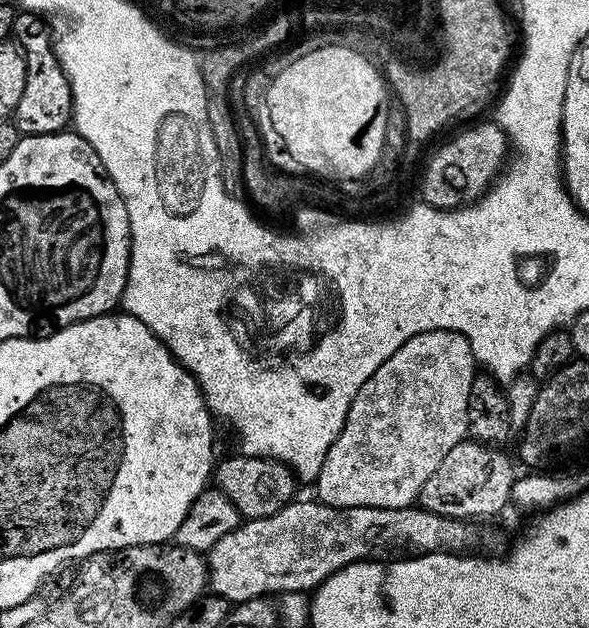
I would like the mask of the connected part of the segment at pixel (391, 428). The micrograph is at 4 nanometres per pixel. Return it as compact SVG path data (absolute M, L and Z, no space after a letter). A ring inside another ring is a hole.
M434 330L405 340L355 395L342 432L326 453L325 463L316 478L318 501L338 510L414 505L429 476L441 468L441 460L468 437L469 392L476 376L477 363L471 342L465 340L465 336L452 330Z

